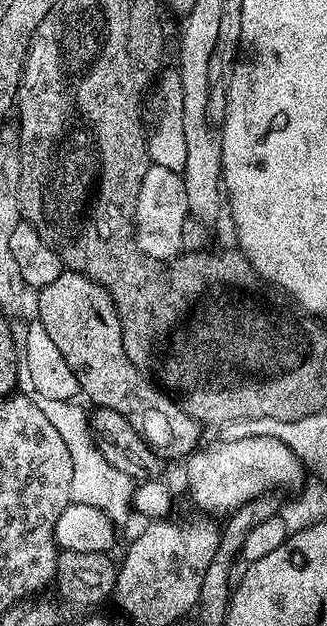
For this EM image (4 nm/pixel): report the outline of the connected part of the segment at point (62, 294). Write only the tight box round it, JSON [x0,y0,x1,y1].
[35,269,201,460]

